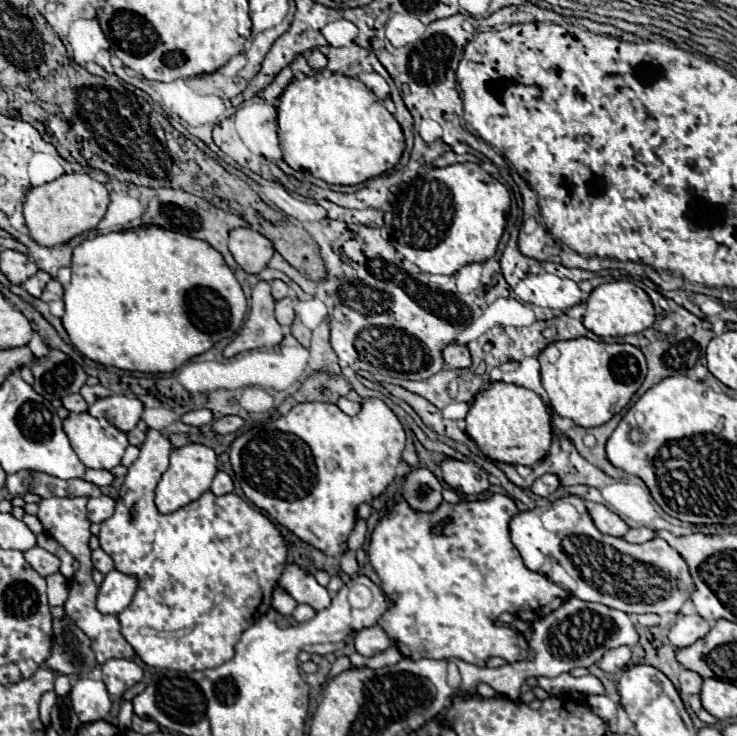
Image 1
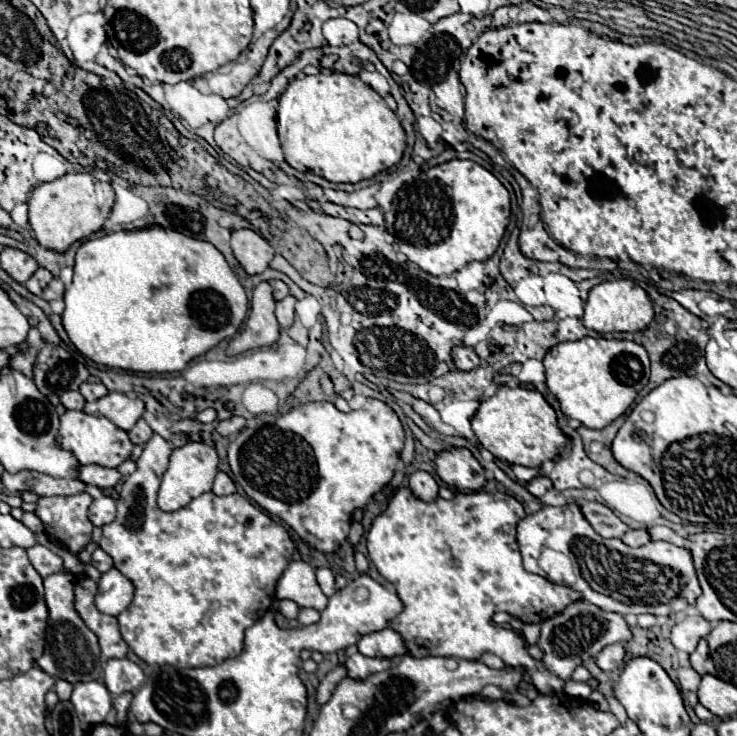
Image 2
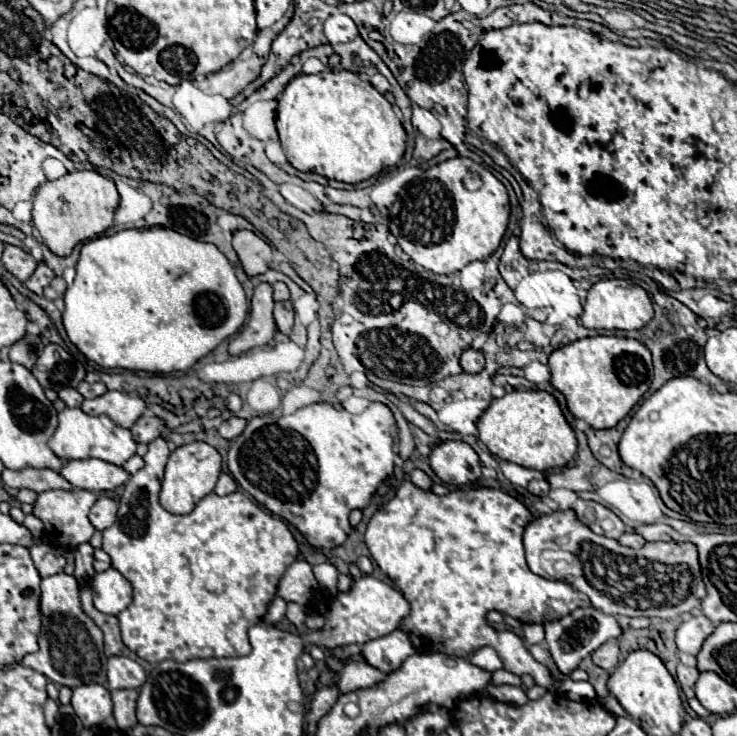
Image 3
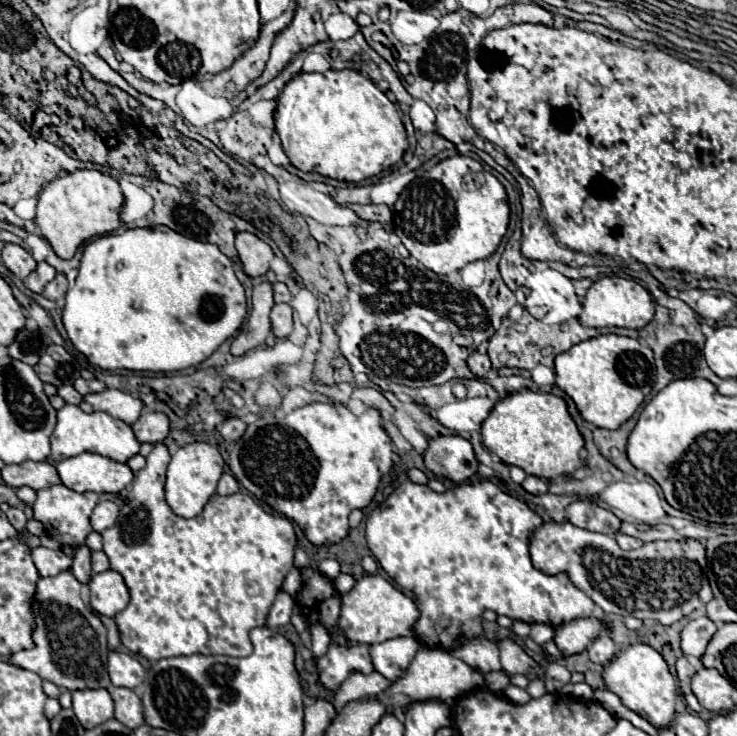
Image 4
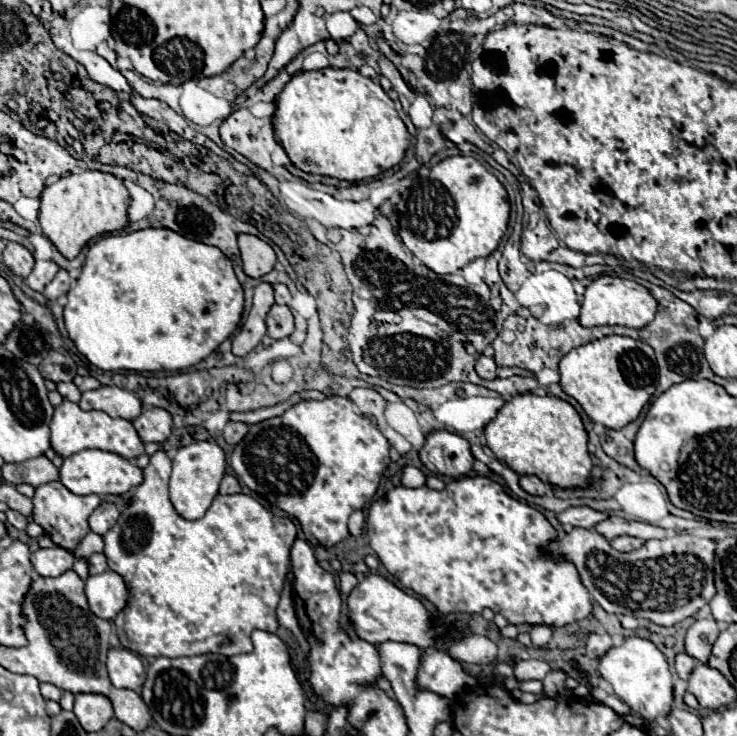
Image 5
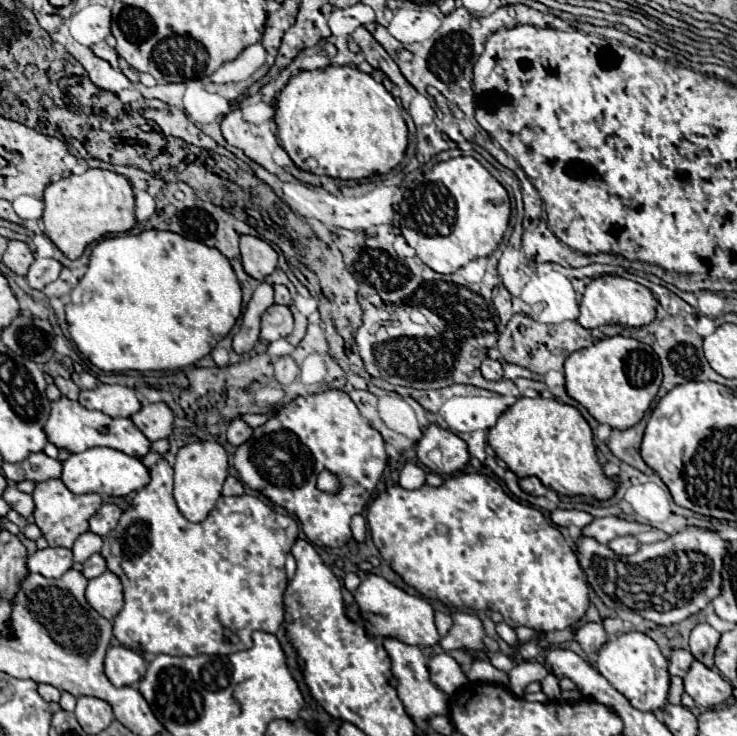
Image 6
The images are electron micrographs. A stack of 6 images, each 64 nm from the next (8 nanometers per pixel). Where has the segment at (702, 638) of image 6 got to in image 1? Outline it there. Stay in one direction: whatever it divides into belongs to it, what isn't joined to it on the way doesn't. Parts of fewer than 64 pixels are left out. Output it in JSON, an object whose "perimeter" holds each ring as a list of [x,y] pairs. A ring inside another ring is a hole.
{"perimeter":[[[692,614],[692,616],[678,618],[668,638],[676,648],[686,648],[686,646],[692,646],[696,640],[704,638],[708,632],[710,632],[710,624],[702,616]]]}

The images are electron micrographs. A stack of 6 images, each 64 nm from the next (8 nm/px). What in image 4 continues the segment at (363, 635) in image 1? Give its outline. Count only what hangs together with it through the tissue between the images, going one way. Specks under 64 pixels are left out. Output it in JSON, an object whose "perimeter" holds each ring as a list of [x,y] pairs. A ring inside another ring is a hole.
{"perimeter":[[[392,638],[370,646],[376,672],[380,672],[390,682],[400,680],[400,676],[404,676],[404,668],[408,668],[416,652],[418,642],[414,638]]]}

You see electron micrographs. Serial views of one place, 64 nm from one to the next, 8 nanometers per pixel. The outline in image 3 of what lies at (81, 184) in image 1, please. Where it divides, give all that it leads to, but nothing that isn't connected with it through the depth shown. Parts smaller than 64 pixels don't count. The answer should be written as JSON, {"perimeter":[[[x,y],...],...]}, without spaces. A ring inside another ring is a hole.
{"perimeter":[[[76,170],[66,176],[46,182],[34,196],[32,224],[38,228],[44,244],[56,256],[70,256],[74,246],[100,236],[114,224],[114,214],[120,202],[114,180],[100,176],[96,170]]]}

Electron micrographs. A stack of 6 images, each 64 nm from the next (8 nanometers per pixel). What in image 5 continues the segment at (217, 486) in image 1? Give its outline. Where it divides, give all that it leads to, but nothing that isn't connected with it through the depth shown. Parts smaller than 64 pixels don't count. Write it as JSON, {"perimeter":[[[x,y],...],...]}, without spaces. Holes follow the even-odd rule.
{"perimeter":[[[226,474],[226,476],[222,478],[222,484],[220,484],[220,494],[238,494],[238,492],[242,492],[240,482],[236,480],[236,476]]]}

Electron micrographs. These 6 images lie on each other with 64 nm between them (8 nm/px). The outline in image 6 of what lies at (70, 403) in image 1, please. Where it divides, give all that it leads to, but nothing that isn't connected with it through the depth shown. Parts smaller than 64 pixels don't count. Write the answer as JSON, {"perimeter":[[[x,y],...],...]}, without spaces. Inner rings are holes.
{"perimeter":[[[56,378],[54,380],[54,384],[60,388],[60,392],[62,392],[62,396],[66,396],[66,398],[70,398],[70,400],[78,400],[78,392],[80,392],[80,388],[72,382],[72,380],[66,380],[66,378]]]}

